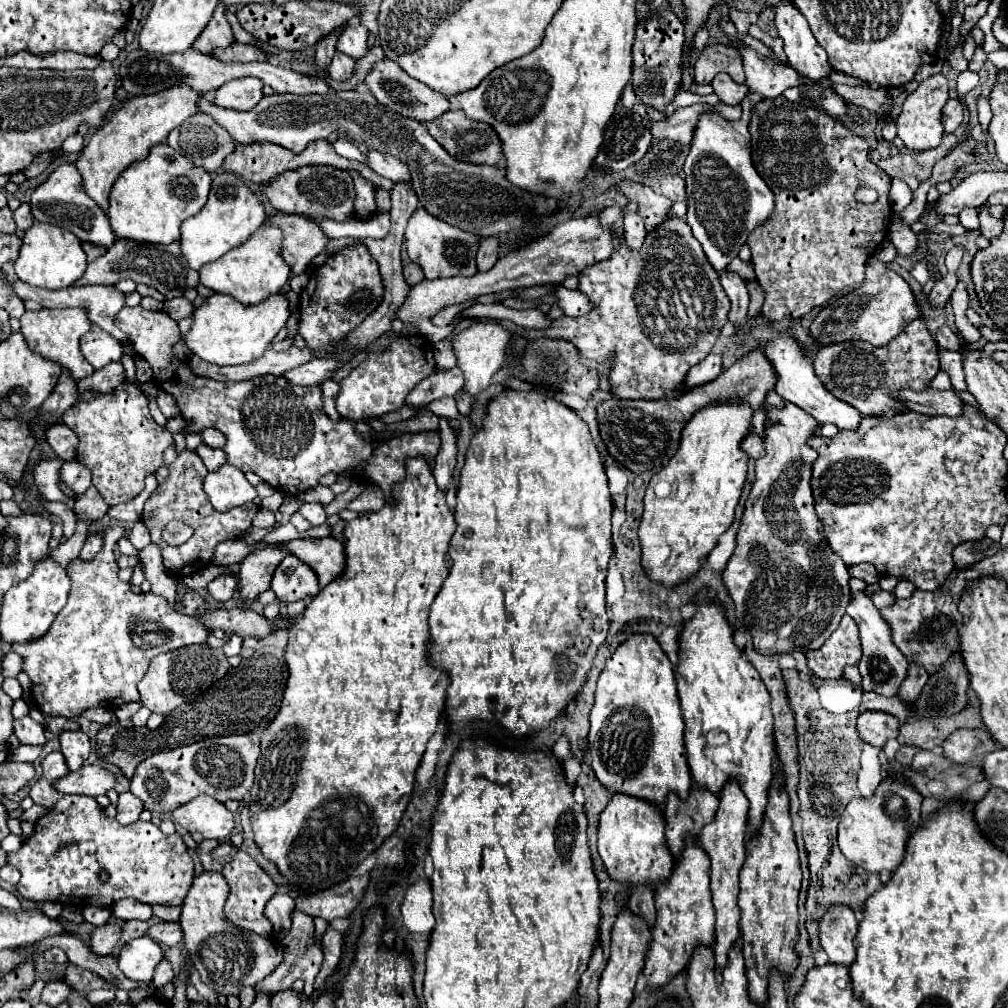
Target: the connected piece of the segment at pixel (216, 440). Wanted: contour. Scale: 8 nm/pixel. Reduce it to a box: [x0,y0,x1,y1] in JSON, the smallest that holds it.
[201,429,225,447]

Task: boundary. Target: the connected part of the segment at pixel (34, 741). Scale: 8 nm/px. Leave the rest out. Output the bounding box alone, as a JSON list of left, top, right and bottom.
[15,717,45,745]

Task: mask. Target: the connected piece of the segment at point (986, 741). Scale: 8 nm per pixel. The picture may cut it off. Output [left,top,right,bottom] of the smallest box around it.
[943,727,997,763]

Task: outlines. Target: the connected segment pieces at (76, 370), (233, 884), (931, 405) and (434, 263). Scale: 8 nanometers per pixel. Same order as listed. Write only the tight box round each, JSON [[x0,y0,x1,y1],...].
[[21,309,95,381],[223,851,277,937],[899,389,963,417],[405,209,479,279]]

